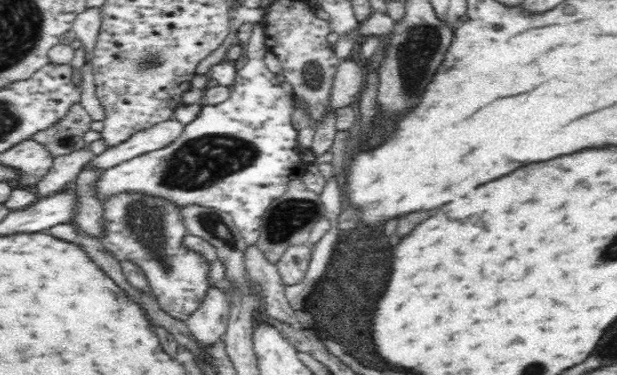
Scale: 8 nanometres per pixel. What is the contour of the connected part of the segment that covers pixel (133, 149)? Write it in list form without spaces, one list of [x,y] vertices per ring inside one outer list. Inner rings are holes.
[[[173,118],[152,125],[143,131],[129,137],[116,149],[106,149],[101,155],[92,158],[91,162],[97,167],[109,169],[137,154],[154,150],[175,141],[183,131],[184,125]]]

